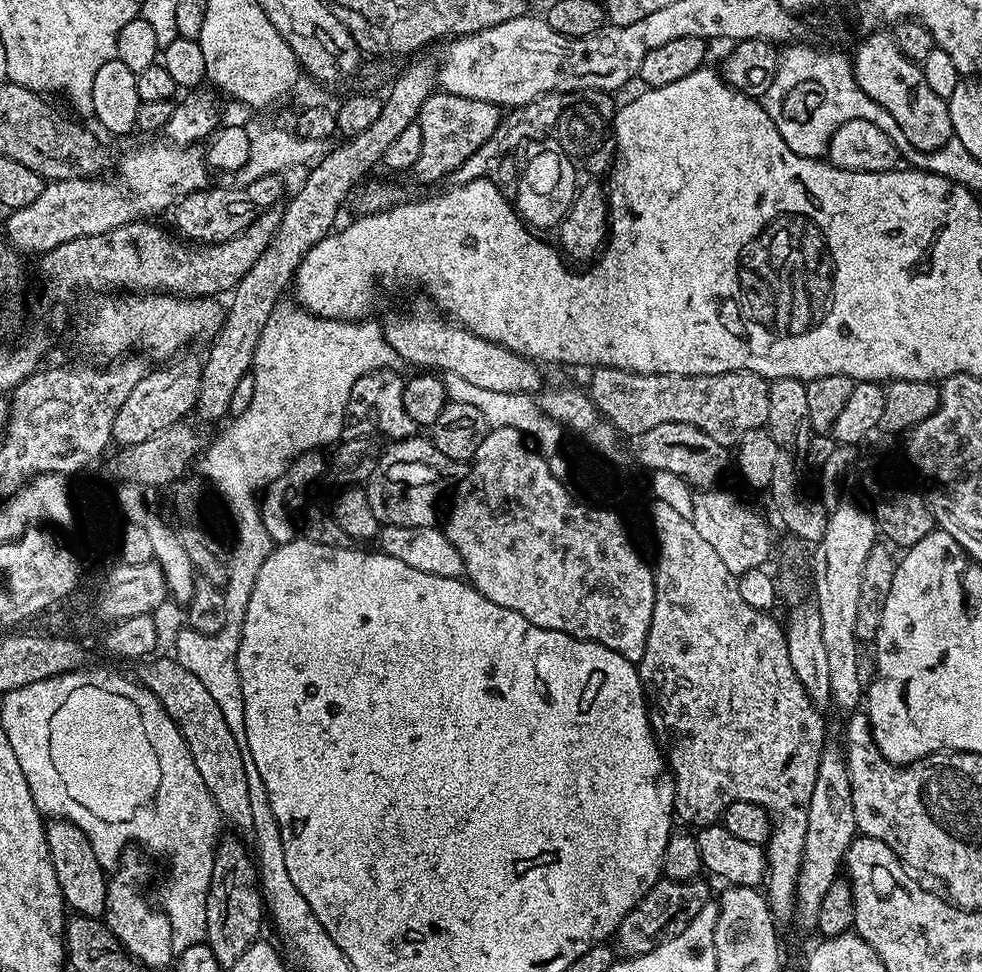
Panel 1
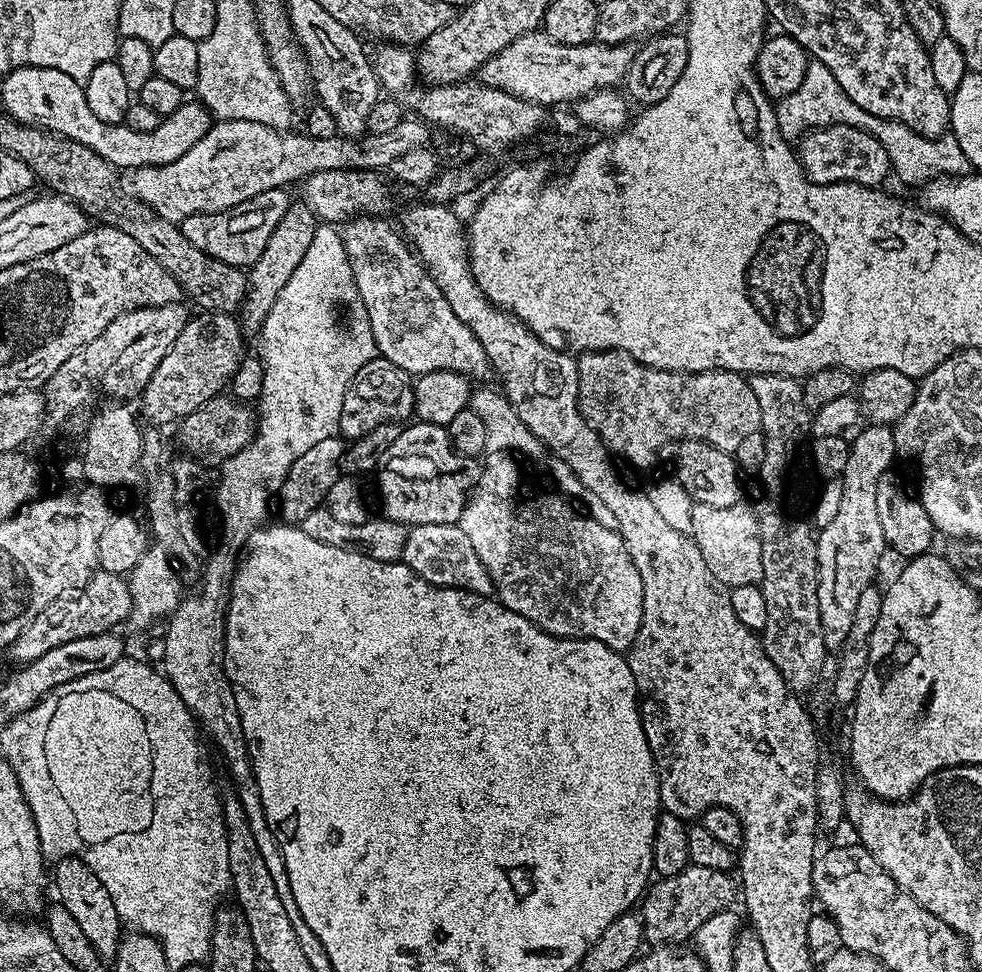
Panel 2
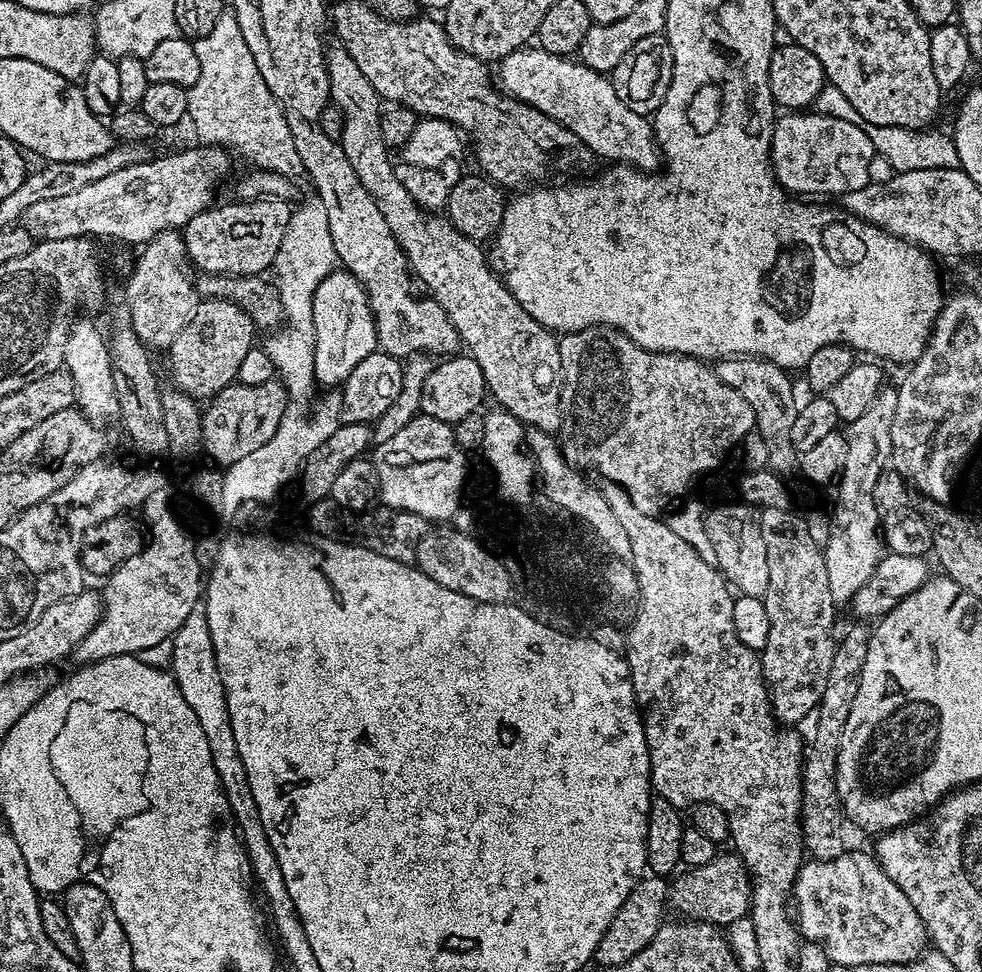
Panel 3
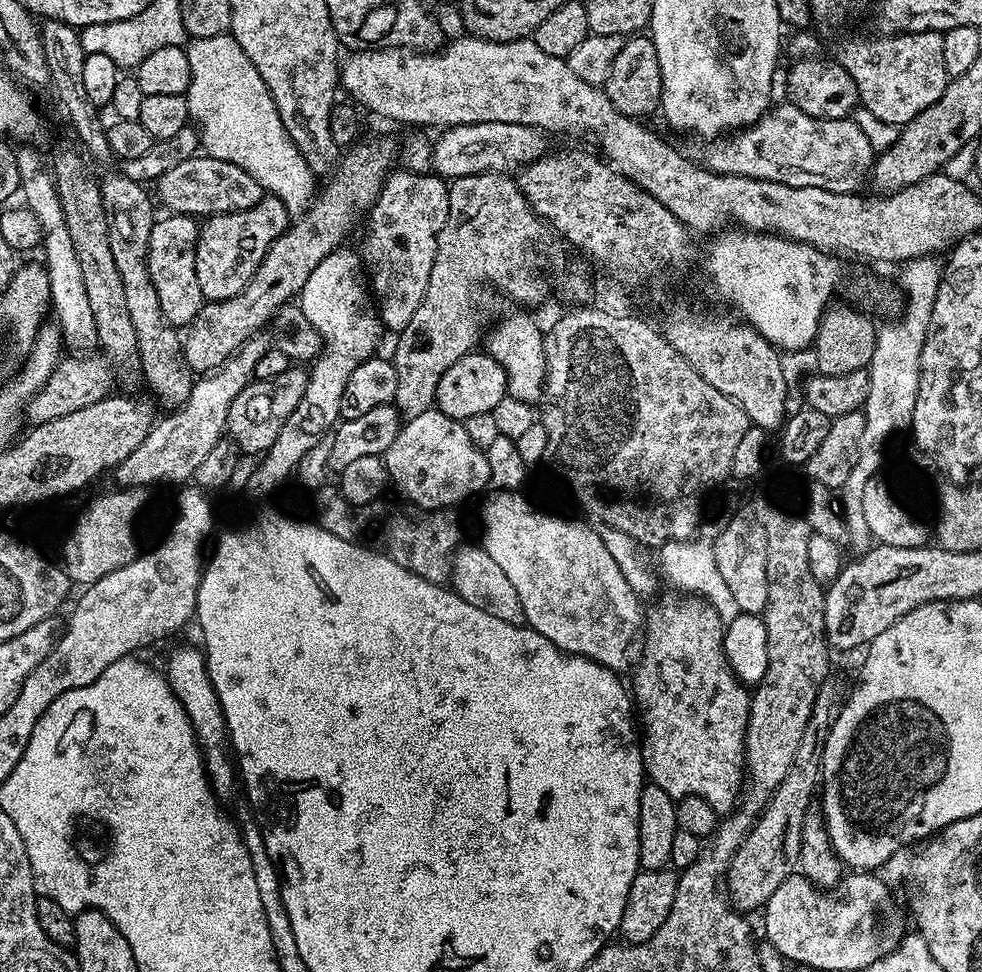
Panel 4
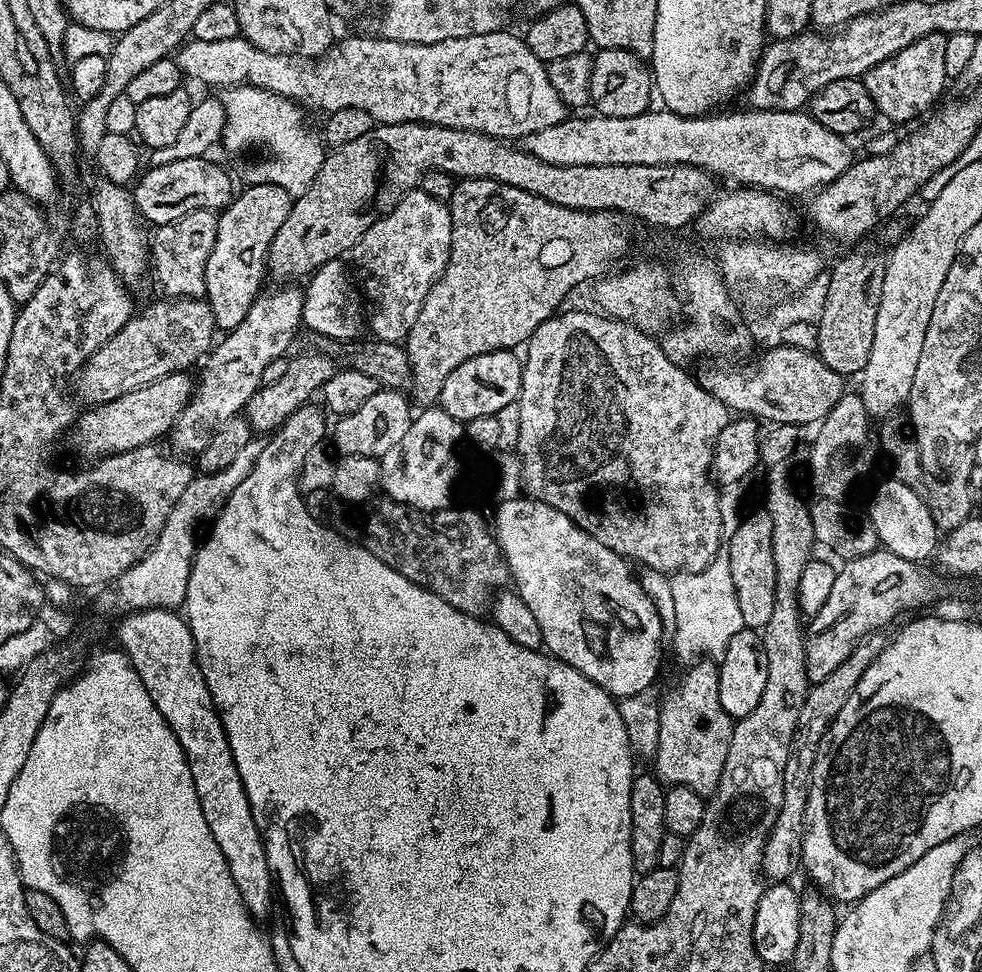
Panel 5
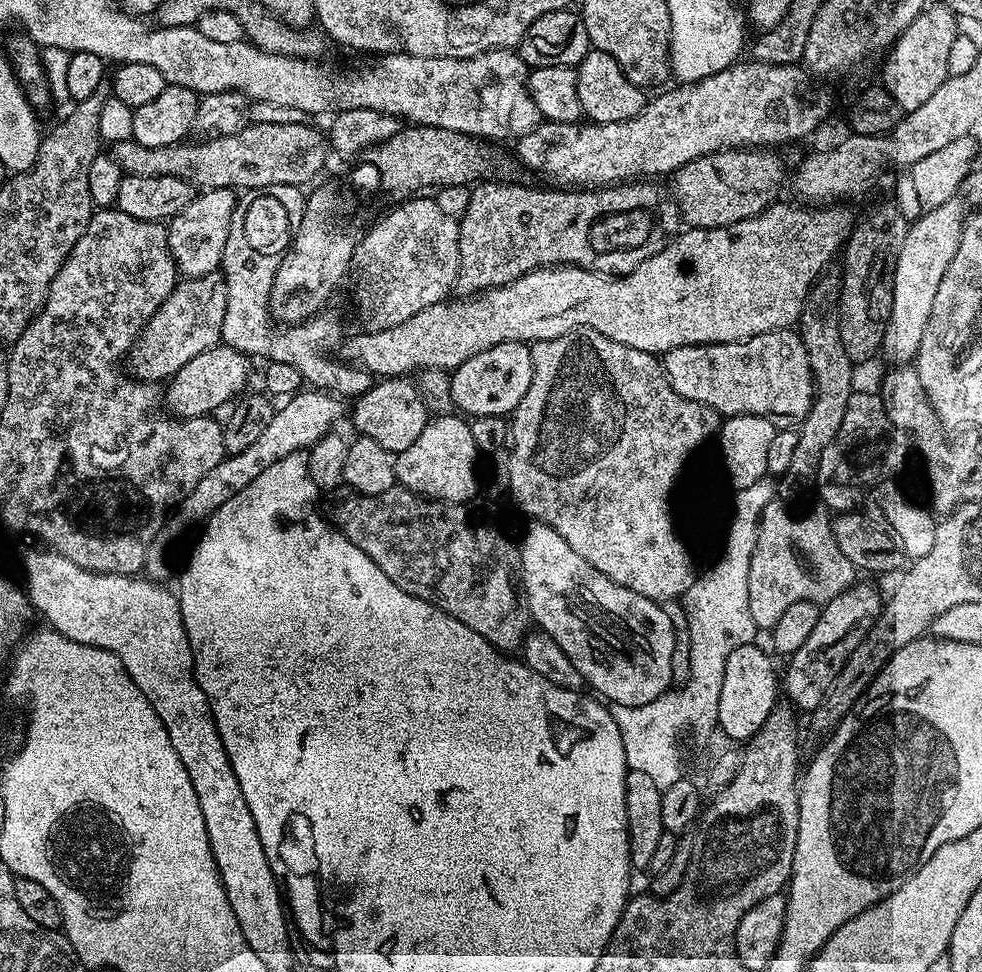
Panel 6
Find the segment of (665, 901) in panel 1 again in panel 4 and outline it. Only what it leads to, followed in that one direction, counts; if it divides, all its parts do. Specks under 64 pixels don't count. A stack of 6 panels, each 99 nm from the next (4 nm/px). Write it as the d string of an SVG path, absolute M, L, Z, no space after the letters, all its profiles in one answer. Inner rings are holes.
M825 680L818 690L818 696L812 706L812 717L806 722L806 730L802 730L802 742L798 742L798 750L790 762L790 770L786 770L786 778L778 782L772 799L768 801L768 807L752 825L751 832L728 864L726 895L732 907L741 914L749 914L748 912L754 911L755 908L756 911L763 909L770 894L774 894L774 890L782 886L784 879L797 871L802 822L813 805L814 793L820 779L822 741L830 727L834 709L841 699L834 680Z

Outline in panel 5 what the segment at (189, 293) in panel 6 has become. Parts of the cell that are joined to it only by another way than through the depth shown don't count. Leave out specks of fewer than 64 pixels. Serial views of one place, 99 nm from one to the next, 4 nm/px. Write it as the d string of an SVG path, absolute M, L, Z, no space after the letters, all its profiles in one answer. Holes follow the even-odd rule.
M185 296L179 298L160 298L157 304L152 304L144 313L133 315L132 319L126 322L126 326L122 326L122 330L118 330L118 334L114 334L114 338L110 338L105 344L102 344L100 348L92 355L91 358L84 363L83 368L80 369L78 375L74 380L74 388L80 391L80 396L85 400L85 405L95 406L98 404L105 404L110 402L114 398L122 398L122 394L130 394L130 390L138 390L142 386L146 386L150 382L158 382L158 378L163 376L168 376L171 372L188 372L191 369L191 364L198 360L198 362L203 361L208 355L210 349L213 347L214 339L212 340L212 335L217 335L218 329L216 326L216 319L214 314L210 310L207 299L201 298L199 300L191 300Z

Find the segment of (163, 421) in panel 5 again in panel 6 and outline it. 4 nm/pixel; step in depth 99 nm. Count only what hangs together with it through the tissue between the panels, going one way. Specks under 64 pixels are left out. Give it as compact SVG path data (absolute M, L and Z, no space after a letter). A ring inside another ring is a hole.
M223 342L215 344L210 350L202 350L198 358L190 358L190 362L186 362L186 366L173 373L167 381L167 411L176 418L215 413L215 408L222 407L224 403L227 405L244 390L242 388L248 380L248 363L250 360L245 353Z

